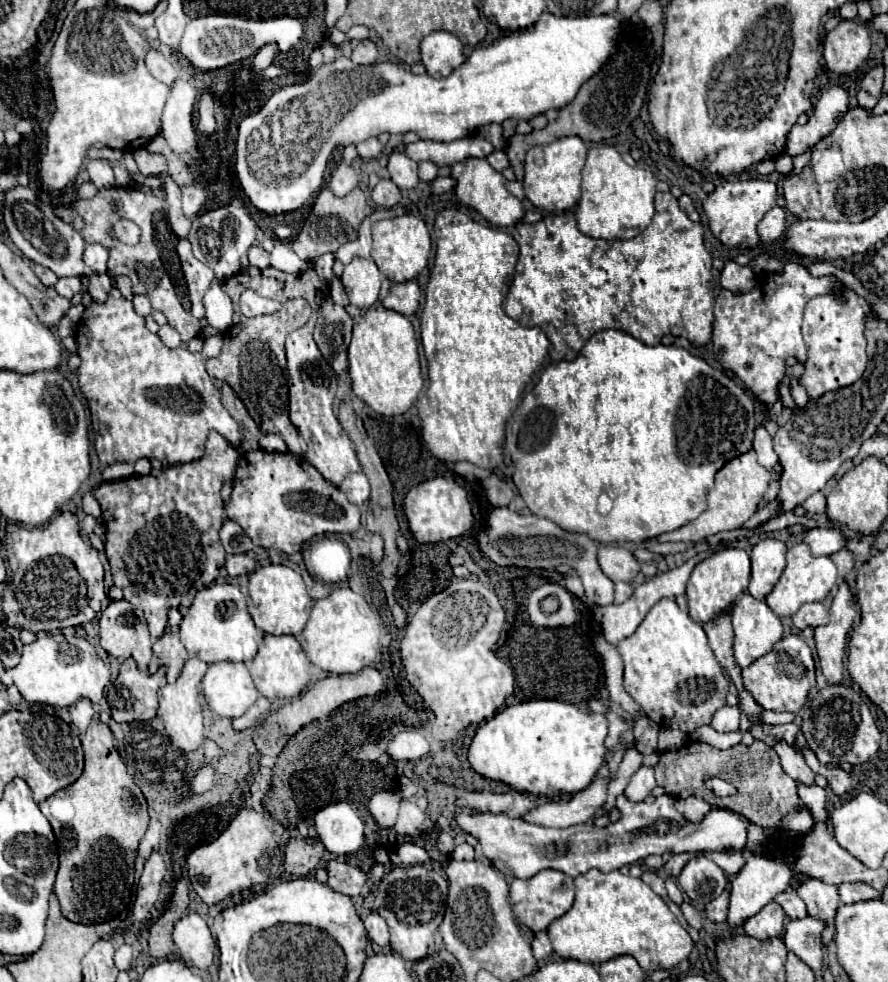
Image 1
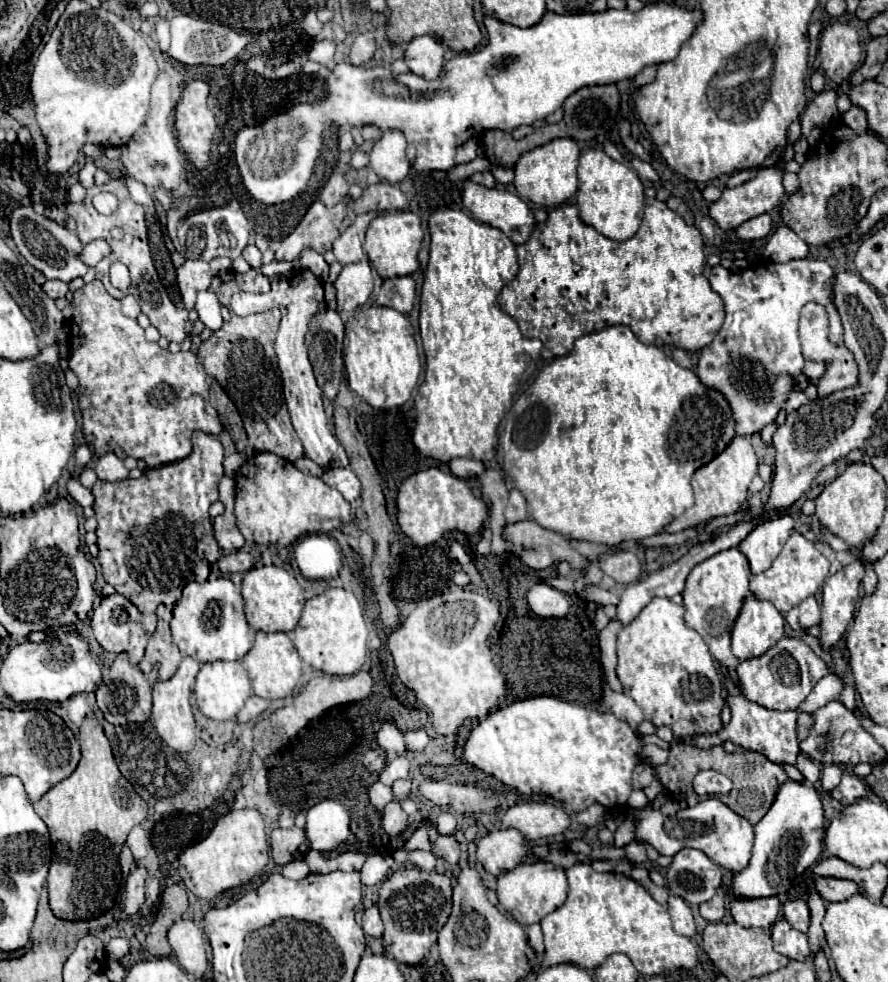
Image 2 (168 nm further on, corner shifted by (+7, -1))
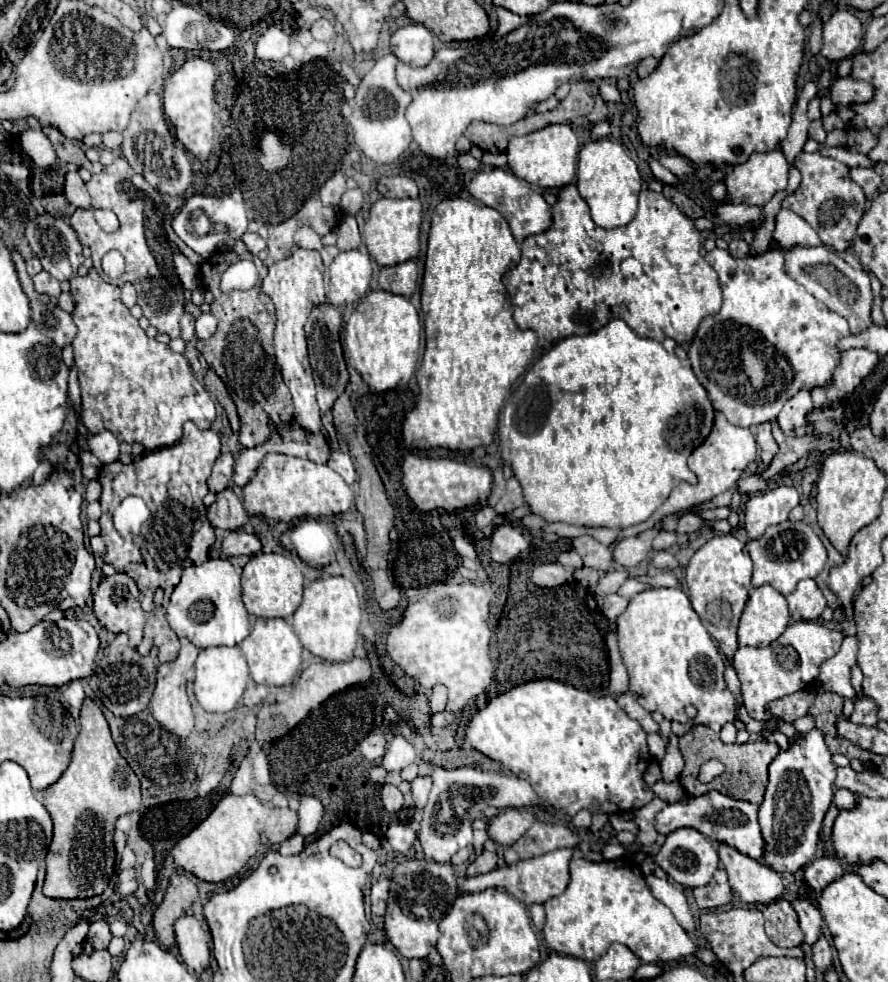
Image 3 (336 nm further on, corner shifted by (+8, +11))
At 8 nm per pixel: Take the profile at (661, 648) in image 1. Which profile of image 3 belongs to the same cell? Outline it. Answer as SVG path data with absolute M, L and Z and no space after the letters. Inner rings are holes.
M648 588L636 594L630 600L626 612L618 616L616 626L622 662L630 676L630 694L638 700L642 708L646 708L648 712L660 712L670 722L692 722L696 726L702 724L712 728L714 732L720 732L726 722L734 722L736 700L724 682L724 660L718 654L718 648L708 636L706 628L702 626L698 614L692 610L690 600L682 592L682 588ZM686 704L696 706L696 718L690 720L684 714Z

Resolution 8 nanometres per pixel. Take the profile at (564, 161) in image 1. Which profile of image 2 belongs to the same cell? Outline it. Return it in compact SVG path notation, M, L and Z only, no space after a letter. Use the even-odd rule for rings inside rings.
M557 138L549 144L537 146L529 152L523 152L519 160L515 162L515 180L513 186L517 188L519 196L525 200L531 200L539 206L553 208L577 192L577 162L579 162L579 146L571 138Z

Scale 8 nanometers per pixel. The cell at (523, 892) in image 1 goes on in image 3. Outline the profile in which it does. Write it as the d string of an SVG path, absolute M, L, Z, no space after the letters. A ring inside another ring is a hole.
M560 848L536 858L528 858L528 860L518 860L514 864L504 864L498 866L496 870L488 872L488 874L480 874L480 876L468 876L462 880L460 884L460 892L482 892L486 888L502 888L508 894L512 894L514 898L520 900L520 892L524 896L524 904L532 906L532 904L544 904L546 900L562 894L570 882L570 874L568 874L568 862L572 858L574 850L572 848Z

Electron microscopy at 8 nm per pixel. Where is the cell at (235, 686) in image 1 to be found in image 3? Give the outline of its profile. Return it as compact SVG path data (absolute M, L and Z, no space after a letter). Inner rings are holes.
M218 646L218 648L200 650L198 660L196 660L194 694L196 694L196 700L200 702L200 706L204 710L208 710L208 712L232 710L242 700L242 694L246 690L248 680L250 680L248 664L246 664L246 658L238 646L232 646L232 648Z

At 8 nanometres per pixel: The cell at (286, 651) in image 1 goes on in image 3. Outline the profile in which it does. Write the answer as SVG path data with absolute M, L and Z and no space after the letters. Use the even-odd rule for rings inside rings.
M258 618L250 636L240 646L246 656L250 676L258 684L286 686L286 684L292 684L302 670L302 644L294 634L292 626L282 618L270 618L270 620Z

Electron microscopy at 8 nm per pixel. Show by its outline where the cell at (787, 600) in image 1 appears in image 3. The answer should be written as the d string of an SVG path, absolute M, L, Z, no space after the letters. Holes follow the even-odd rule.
M782 522L778 526L772 526L766 530L762 538L748 542L746 552L754 562L752 584L754 586L770 584L782 596L788 596L790 592L794 592L800 580L816 578L822 570L828 569L828 550L824 548L820 538L806 522Z

